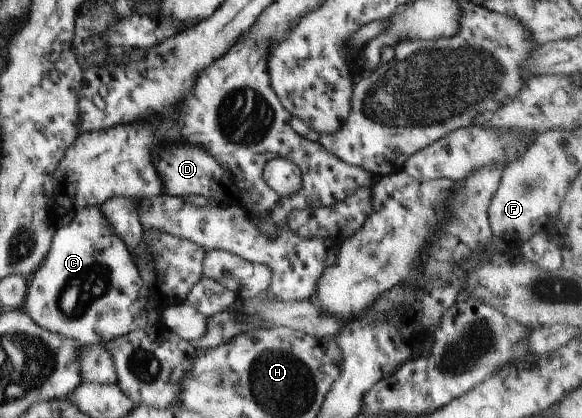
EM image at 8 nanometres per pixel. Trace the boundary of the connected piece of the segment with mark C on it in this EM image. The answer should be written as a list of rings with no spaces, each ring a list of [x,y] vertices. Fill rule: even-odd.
[[[87,205],[83,210],[74,212],[74,214],[74,218],[71,218],[71,221],[67,225],[59,226],[54,231],[44,260],[40,263],[40,266],[30,274],[30,277],[26,282],[25,293],[20,308],[34,321],[34,324],[38,325],[38,328],[42,328],[42,330],[48,331],[49,333],[64,336],[64,338],[78,340],[78,342],[82,342],[84,345],[102,345],[111,341],[113,338],[125,335],[130,331],[147,329],[154,323],[159,322],[160,314],[151,311],[148,306],[146,300],[146,297],[148,296],[146,292],[148,289],[145,287],[135,264],[132,262],[126,245],[123,243],[123,240],[120,240],[119,236],[116,236],[115,233],[110,230],[109,224],[100,212],[100,208]]]

